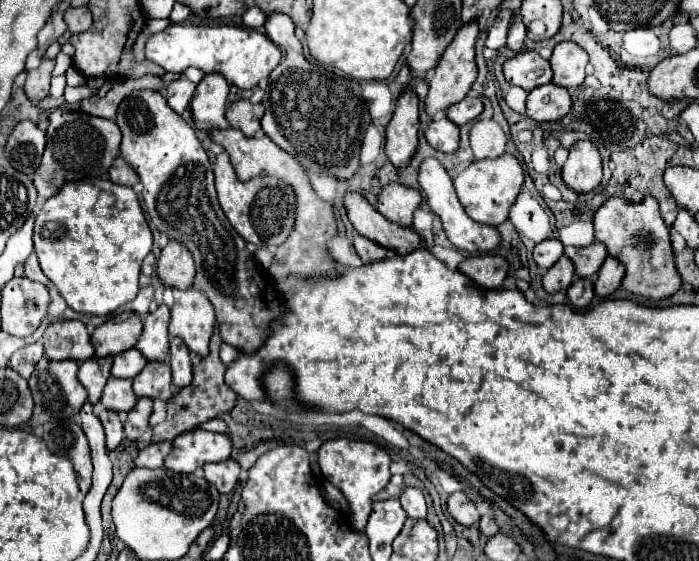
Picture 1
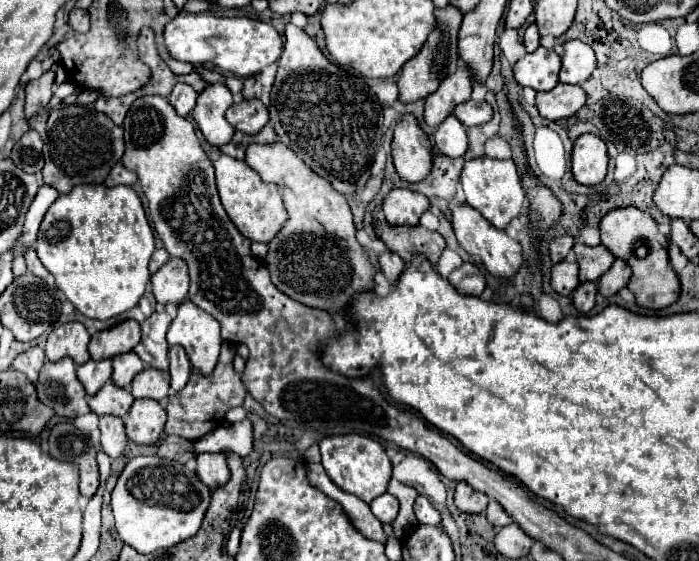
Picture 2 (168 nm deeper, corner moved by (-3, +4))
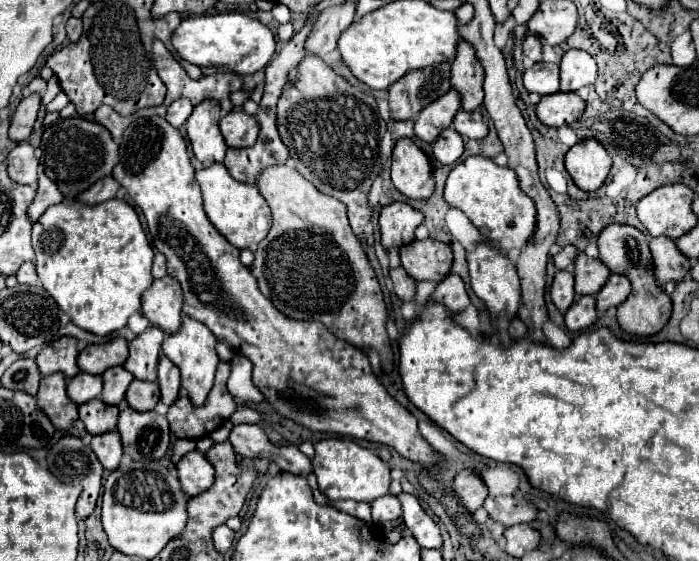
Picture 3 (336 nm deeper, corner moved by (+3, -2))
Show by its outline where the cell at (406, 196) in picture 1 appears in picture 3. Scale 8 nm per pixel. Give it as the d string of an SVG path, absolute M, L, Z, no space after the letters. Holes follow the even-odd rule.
M393 202L381 210L379 226L381 226L381 244L389 250L399 250L405 244L415 240L415 228L423 222L421 212L409 208L409 204Z

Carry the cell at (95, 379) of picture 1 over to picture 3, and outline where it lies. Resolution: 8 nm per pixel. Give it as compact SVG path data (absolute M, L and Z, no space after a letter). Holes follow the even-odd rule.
M79 372L77 376L73 376L67 384L67 396L75 402L75 404L85 404L93 398L99 398L103 388L103 380L101 376L93 376L87 372Z

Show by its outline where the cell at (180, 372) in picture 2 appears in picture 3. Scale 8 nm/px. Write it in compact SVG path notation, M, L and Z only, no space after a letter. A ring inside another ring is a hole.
M161 356L157 374L159 374L157 384L161 388L161 402L171 406L179 398L179 370L167 356Z

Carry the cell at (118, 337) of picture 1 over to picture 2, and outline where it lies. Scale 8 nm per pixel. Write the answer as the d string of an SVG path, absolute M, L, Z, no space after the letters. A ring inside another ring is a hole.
M125 320L109 330L95 332L89 342L89 354L93 360L113 358L115 354L131 352L139 338L141 338L139 324L135 320Z

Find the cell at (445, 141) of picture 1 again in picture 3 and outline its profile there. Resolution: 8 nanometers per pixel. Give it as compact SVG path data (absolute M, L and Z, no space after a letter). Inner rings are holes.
M447 128L433 142L433 154L441 164L455 164L463 154L463 138L453 128Z

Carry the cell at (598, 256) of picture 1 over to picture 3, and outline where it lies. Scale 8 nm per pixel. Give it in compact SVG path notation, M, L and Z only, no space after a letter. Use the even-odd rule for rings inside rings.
M579 254L575 260L573 274L575 274L575 292L579 296L585 296L585 294L597 294L609 280L611 270L601 260L593 260L587 254Z

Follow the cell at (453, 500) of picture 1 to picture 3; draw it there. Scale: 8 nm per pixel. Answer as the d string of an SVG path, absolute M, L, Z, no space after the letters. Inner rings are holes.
M467 468L457 472L457 476L453 480L453 490L459 496L461 504L471 512L481 508L489 494L483 478L475 470L467 470Z

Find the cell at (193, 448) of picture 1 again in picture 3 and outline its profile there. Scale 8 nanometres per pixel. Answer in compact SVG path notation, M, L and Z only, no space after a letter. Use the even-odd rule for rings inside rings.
M239 424L231 432L231 444L237 454L247 458L277 458L279 448L267 438L259 424Z

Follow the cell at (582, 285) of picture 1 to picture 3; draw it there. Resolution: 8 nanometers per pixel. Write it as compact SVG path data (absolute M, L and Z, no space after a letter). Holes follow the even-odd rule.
M593 296L577 298L577 302L565 314L565 326L569 332L575 332L575 334L593 326L595 320L597 320L597 310L595 310Z

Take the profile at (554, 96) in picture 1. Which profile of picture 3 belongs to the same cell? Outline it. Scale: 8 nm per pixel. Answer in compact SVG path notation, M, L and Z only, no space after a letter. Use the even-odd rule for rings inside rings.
M555 92L541 98L537 104L537 118L551 128L569 126L581 118L585 112L585 102L577 92Z

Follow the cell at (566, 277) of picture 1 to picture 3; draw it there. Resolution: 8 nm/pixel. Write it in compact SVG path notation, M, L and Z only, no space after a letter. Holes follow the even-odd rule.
M559 270L555 274L555 280L551 284L551 300L557 306L561 314L569 310L569 306L575 302L575 290L573 290L573 274Z

